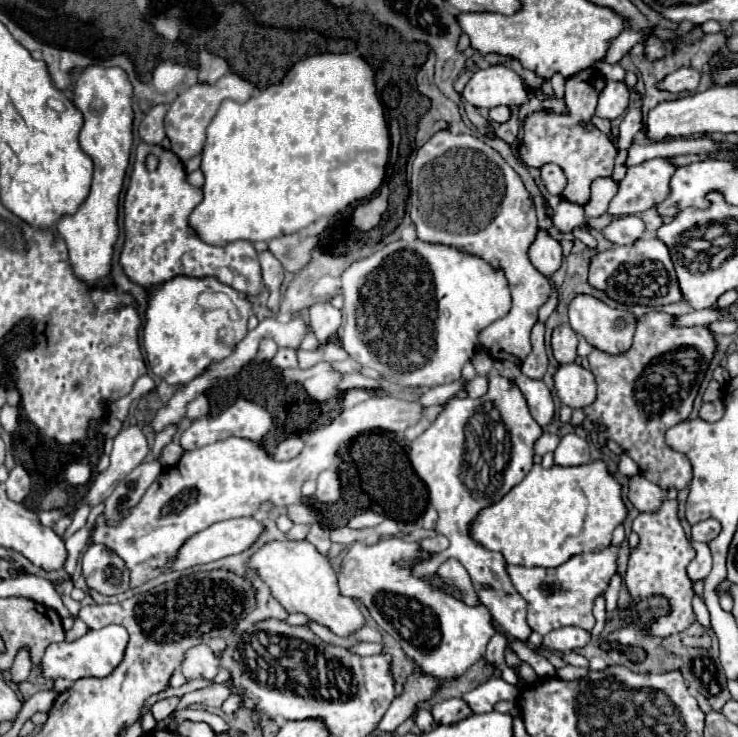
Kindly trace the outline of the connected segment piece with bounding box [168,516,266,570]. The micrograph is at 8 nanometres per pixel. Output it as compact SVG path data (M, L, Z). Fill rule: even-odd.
M254 516L248 518L234 518L234 520L224 520L224 522L216 522L210 528L194 534L192 538L186 540L186 544L180 548L178 556L174 562L170 562L170 570L186 570L198 564L208 564L214 560L220 560L224 556L232 556L232 554L240 554L244 550L248 550L264 532L266 528L262 526L262 522Z

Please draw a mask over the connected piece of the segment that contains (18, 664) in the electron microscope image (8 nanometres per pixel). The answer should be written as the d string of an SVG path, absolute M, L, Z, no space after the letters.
M20 650L18 658L14 660L14 666L12 666L12 682L14 684L22 684L24 680L28 680L30 676L30 670L32 670L32 664L28 660L28 652L26 650Z

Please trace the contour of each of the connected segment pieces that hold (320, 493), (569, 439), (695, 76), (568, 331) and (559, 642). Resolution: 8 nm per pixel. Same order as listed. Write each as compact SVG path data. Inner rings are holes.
M324 470L318 476L318 488L316 488L316 498L320 502L338 502L342 496L342 486L340 486L340 476L338 470Z
M566 434L562 436L558 448L554 450L554 462L560 466L580 466L580 464L588 464L590 458L590 450L588 450L588 442L576 434Z
M682 66L678 68L676 72L668 74L658 86L662 90L668 90L668 92L686 92L686 90L694 90L700 82L700 72L692 66Z
M568 324L554 328L552 352L558 364L572 364L576 360L576 346L578 346L578 336Z
M558 628L550 634L544 636L544 646L548 650L558 650L558 652L568 652L568 650L576 650L584 644L588 644L590 640L590 632L582 630L582 628Z

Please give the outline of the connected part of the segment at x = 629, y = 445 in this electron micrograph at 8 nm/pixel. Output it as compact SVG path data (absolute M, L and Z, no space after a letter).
M648 312L638 318L634 342L628 352L608 356L592 350L588 356L590 372L598 384L598 398L584 412L588 420L600 418L606 424L608 430L600 434L600 442L604 444L606 438L618 442L640 466L640 474L664 490L682 490L692 480L690 462L682 452L674 452L666 444L666 430L688 420L716 348L716 336L708 326L678 326L672 314Z

